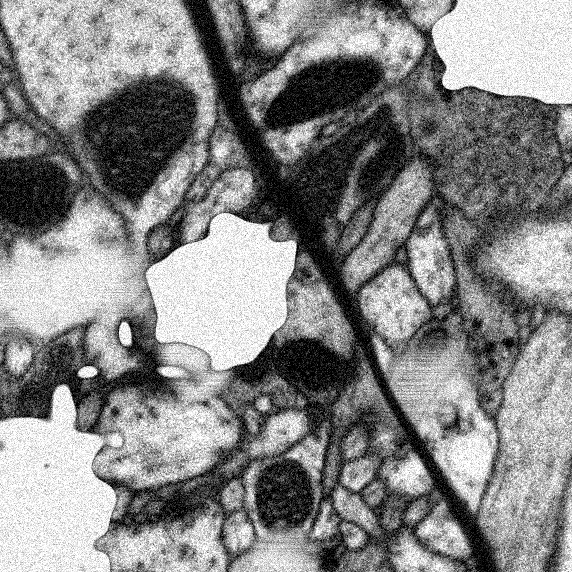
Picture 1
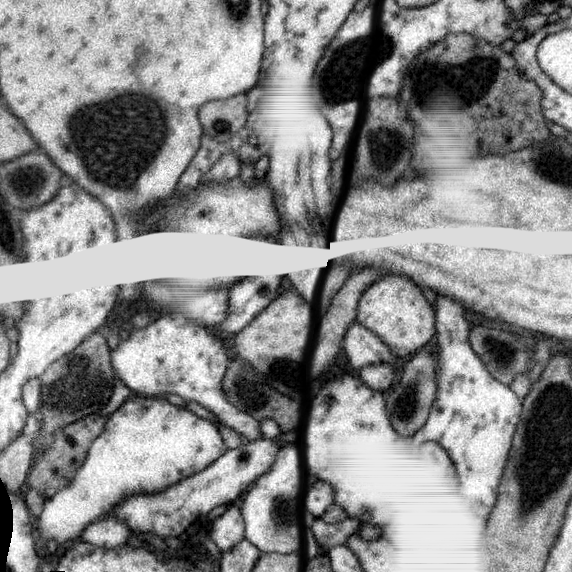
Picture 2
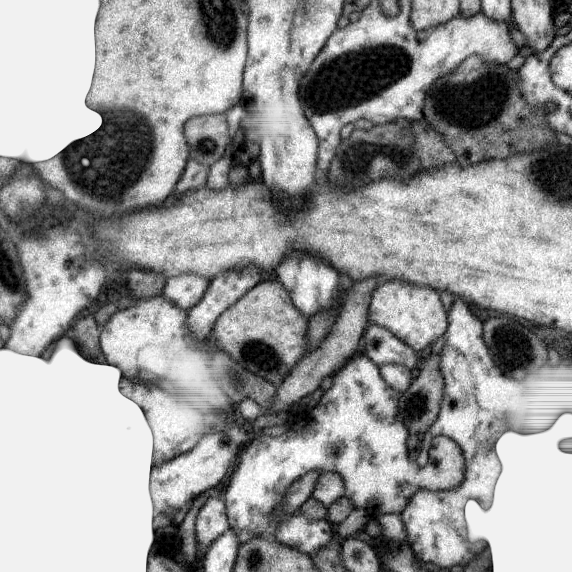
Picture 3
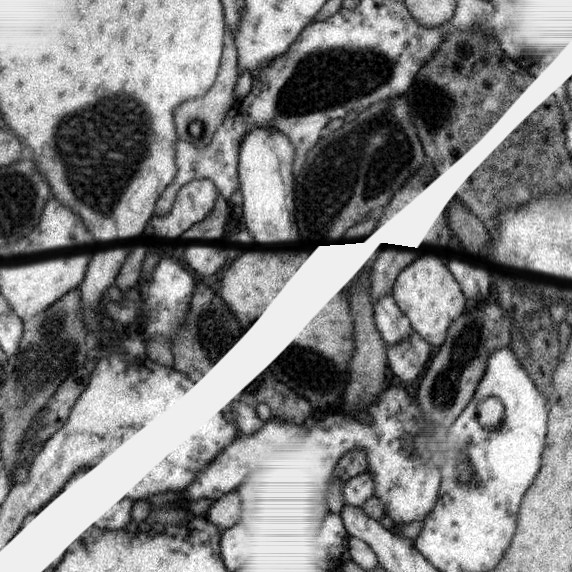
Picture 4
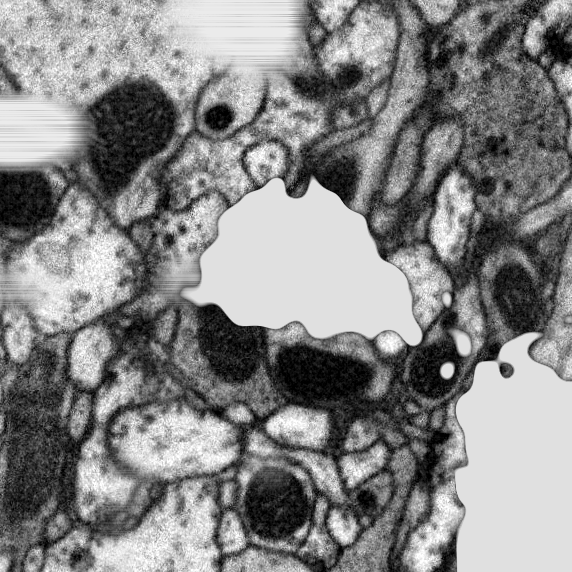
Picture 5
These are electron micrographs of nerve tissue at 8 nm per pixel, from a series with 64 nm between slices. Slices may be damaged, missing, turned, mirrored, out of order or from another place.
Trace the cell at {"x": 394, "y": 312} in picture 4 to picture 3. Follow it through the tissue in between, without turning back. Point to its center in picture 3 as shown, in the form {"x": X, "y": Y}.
{"x": 381, "y": 347}

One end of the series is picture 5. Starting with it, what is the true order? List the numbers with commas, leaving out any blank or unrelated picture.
5, 1, 4, 2, 3

